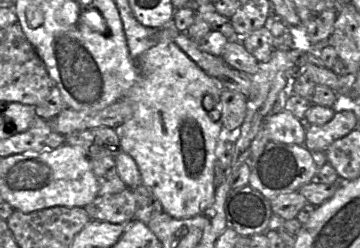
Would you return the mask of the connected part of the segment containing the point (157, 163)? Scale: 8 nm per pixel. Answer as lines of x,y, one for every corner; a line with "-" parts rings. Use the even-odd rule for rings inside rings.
171,22
166,27
162,28
158,32
158,42
156,45
149,48
141,56
140,60
136,61
139,70
139,78
136,83
129,89
129,91
122,97
128,98
132,104
132,114
128,120
121,125
115,127
115,131
119,136
120,150
130,155
136,162
141,175
141,185
145,185
160,201
163,211
170,216
178,219
190,218
196,215
204,214
206,209
211,206
214,200
215,194
215,181
213,179
213,169
217,161
216,147
220,139
224,139
225,136
229,136
229,132
226,131
221,122
221,113
219,106
219,98
222,87
219,83
204,70
202,70
195,62
193,62
188,55
176,44
175,37
179,31

